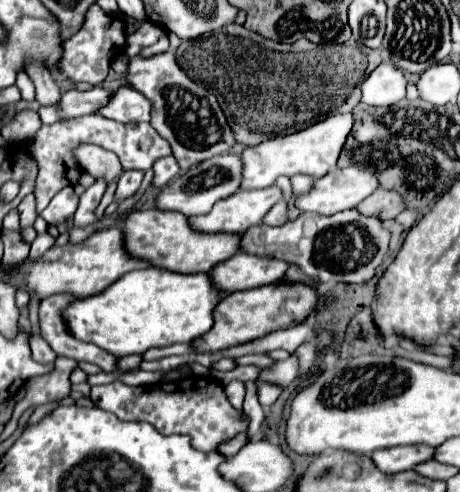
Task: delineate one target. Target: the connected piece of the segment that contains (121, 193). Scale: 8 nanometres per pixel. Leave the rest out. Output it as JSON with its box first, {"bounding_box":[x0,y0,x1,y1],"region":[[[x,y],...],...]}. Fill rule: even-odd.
{"bounding_box":[115,170,143,202],"region":[[[125,170],[121,174],[121,180],[119,180],[119,186],[117,186],[115,198],[121,202],[121,200],[133,196],[139,190],[141,182],[143,182],[143,172],[139,172],[139,170]]]}

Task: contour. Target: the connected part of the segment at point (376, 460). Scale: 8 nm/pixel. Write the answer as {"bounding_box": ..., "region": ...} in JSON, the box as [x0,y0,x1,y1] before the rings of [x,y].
{"bounding_box":[371,446,431,474],"region":[[[395,446],[395,448],[385,448],[377,450],[371,454],[373,464],[385,472],[385,474],[397,474],[403,470],[411,470],[413,466],[431,460],[431,446]]]}

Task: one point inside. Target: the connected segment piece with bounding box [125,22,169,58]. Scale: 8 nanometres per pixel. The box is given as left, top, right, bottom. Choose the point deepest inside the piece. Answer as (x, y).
(148, 34)

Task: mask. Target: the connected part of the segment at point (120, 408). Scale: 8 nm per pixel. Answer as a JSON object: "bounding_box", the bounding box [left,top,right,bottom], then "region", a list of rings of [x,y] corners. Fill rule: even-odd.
{"bounding_box":[91,376,249,452],"region":[[[189,376],[173,382],[157,382],[149,386],[127,386],[121,382],[111,382],[105,386],[91,388],[91,400],[97,408],[115,414],[125,422],[149,422],[161,434],[187,434],[191,446],[201,452],[213,452],[219,444],[245,432],[249,426],[249,416],[243,410],[235,410],[223,386],[211,376]]]}

